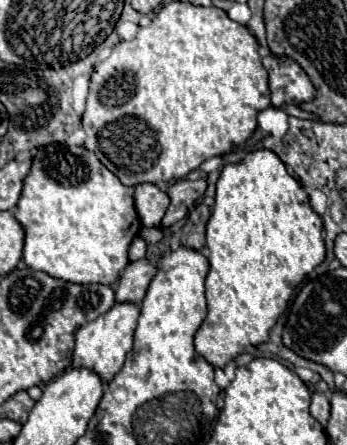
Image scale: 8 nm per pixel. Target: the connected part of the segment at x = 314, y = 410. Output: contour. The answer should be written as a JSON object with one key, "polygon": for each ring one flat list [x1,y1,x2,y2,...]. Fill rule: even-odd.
{"polygon":[[313,392,309,412,321,426,327,426,327,420,329,420,329,394]]}

